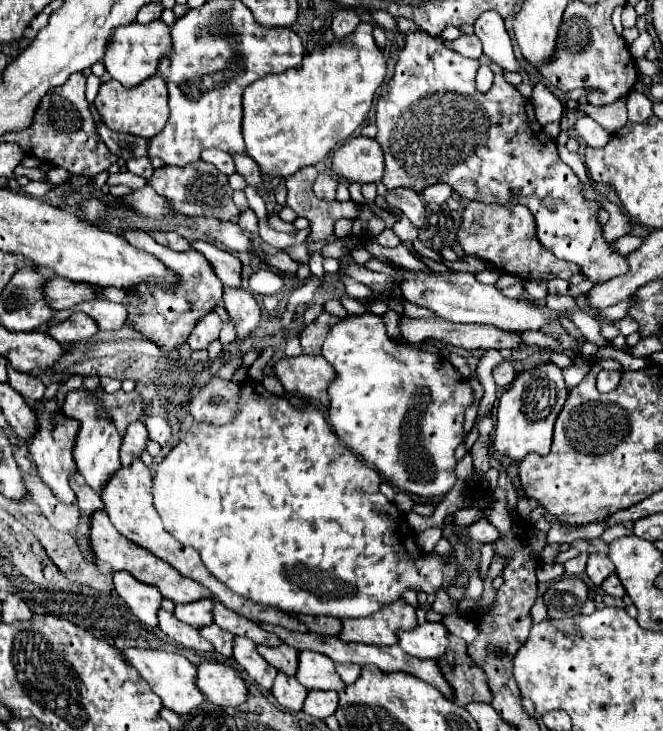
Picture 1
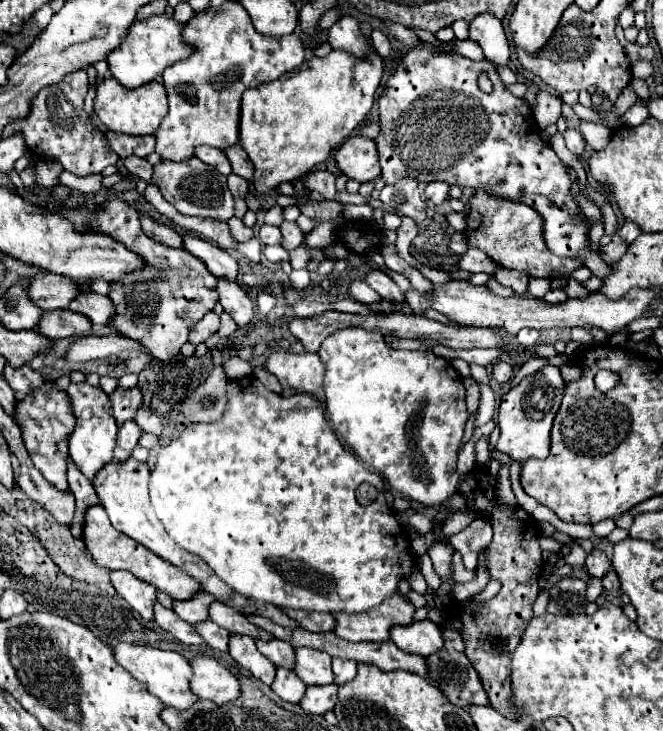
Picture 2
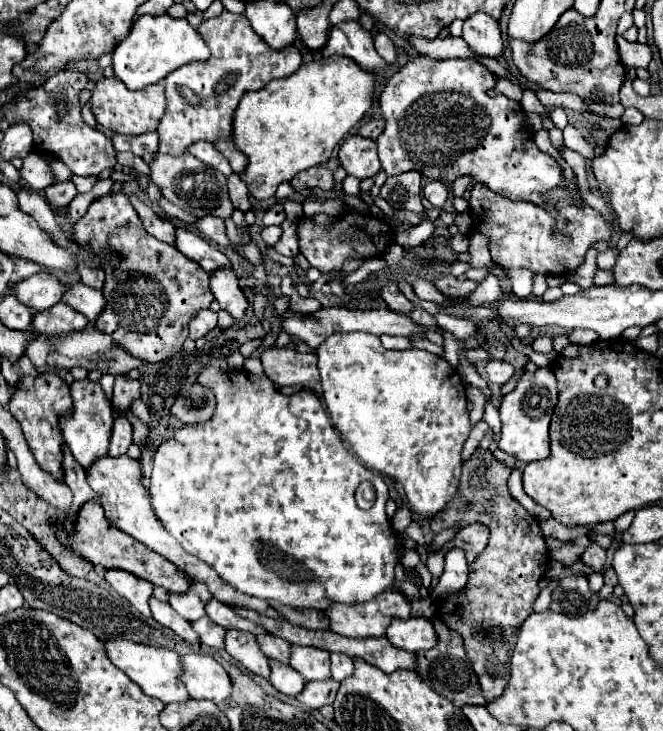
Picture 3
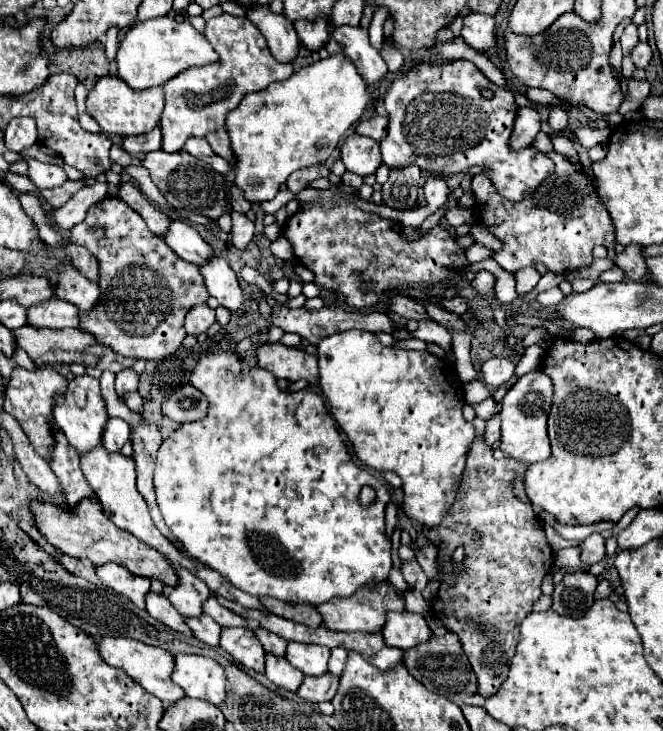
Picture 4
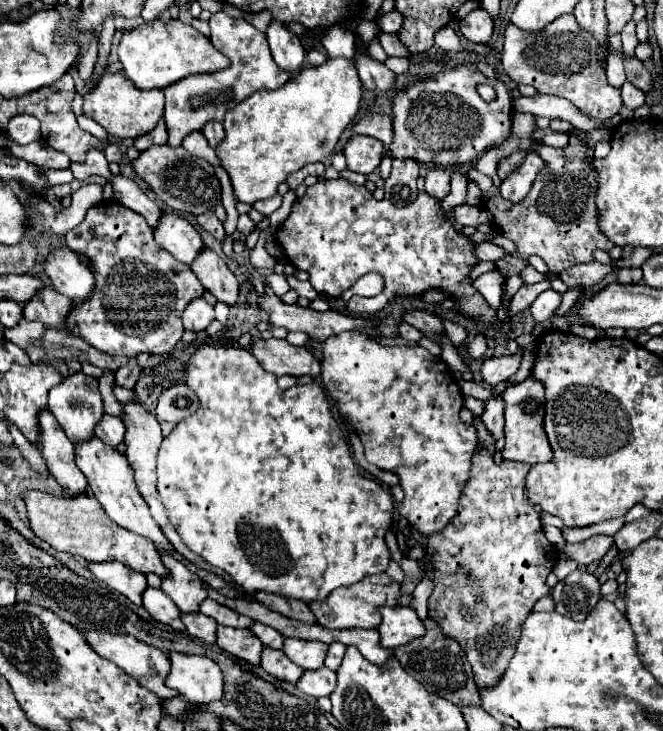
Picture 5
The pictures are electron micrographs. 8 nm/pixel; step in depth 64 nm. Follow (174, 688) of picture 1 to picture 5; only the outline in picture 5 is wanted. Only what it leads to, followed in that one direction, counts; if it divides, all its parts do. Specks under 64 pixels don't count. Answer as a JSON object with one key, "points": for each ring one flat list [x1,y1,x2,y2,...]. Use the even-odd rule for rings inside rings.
{"points":[[92,630,92,632,84,632,84,636,86,636,86,642,94,648,96,654,114,662,128,676,136,678,140,686,154,692,160,700,170,700,172,696,178,696,178,692,172,692,172,688,164,686,170,664,168,664,168,656,162,650,158,650,150,644,144,644,144,642,140,642,140,640,136,640,134,636,128,636,128,634,108,634,108,632,94,632]]}

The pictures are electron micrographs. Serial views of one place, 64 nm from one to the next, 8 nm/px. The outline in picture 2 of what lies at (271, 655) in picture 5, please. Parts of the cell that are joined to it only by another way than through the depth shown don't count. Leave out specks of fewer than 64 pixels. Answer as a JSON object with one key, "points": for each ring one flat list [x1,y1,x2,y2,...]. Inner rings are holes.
{"points":[[286,668,276,670,276,678,270,688,284,702,290,702,290,704,300,704,300,700,304,698,304,692,306,692,306,684,294,674,294,670,286,670]]}

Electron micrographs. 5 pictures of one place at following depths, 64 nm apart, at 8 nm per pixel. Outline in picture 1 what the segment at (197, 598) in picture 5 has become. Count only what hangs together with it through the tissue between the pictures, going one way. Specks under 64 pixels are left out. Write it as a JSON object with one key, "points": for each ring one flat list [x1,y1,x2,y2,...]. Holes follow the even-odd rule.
{"points":[[198,600,192,604,176,604,174,614,184,624,190,624,194,628,202,628,202,626,208,626,214,622,212,620,212,606,214,606,212,600]]}

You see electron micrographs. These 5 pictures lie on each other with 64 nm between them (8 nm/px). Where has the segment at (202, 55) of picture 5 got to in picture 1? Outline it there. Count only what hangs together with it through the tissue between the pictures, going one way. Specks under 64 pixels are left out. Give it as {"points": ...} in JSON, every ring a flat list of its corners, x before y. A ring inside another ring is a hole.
{"points":[[154,20,150,24,132,22,126,26,120,26,120,28,116,28,116,32,112,32,112,40,108,42,102,62,106,66,106,72,114,80,118,80,126,88,134,88,156,72,158,60,168,52,170,52,170,28,164,22,160,22,160,20]]}

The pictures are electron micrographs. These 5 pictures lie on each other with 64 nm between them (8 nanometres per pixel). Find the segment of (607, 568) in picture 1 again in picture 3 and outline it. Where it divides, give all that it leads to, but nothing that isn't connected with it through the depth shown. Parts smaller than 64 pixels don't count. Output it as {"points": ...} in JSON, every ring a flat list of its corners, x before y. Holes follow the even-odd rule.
{"points":[[592,544,592,546,588,546,588,548,584,550,582,560,584,560,584,564,586,564,586,566,590,566,596,574,600,574,600,572,604,570,606,550,604,550,604,548,600,548,600,546,596,546,596,544]]}

